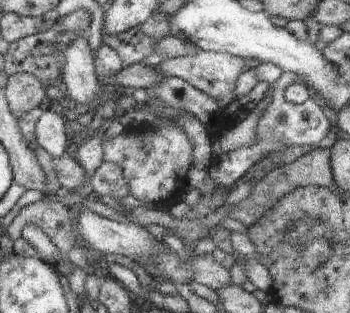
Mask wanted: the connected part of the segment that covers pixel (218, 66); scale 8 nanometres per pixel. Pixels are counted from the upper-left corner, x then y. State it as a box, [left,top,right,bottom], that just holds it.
[155,51,246,108]

